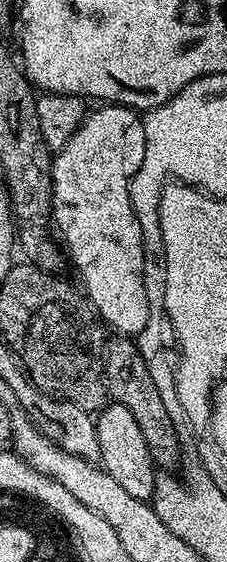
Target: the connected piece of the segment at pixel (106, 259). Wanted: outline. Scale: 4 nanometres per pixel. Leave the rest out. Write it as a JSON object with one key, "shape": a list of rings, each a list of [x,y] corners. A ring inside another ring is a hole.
{"shape":[[[103,104],[100,107],[99,114],[88,113],[84,117],[75,135],[54,155],[51,220],[70,265],[71,262],[75,265],[74,273],[86,279],[88,290],[106,319],[122,330],[138,330],[147,316],[143,296],[147,279],[143,277],[143,233],[141,224],[137,224],[127,185],[145,156],[145,128],[142,117],[130,106]]]}

